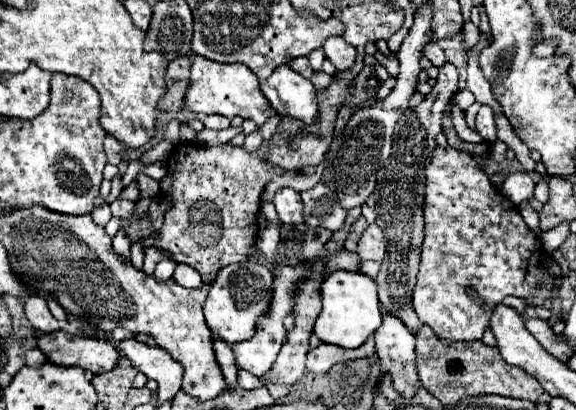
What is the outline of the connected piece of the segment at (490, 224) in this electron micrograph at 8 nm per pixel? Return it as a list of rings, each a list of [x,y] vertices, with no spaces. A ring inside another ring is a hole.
[[[436,146],[434,158],[426,168],[424,218],[426,236],[412,306],[418,318],[442,340],[480,340],[488,328],[488,312],[508,294],[524,298],[530,306],[542,306],[552,296],[552,278],[540,264],[544,252],[538,236],[528,230],[518,206],[490,184],[468,152]],[[532,274],[544,274],[544,290],[532,290]],[[466,286],[474,288],[486,304],[480,306],[472,300],[464,290]]]

